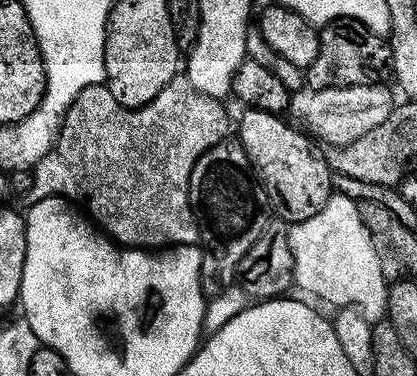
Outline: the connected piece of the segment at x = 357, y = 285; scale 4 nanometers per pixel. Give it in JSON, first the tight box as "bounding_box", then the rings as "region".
{"bounding_box":[288,193,390,324],"region":[[[333,193],[314,217],[289,226],[288,240],[292,278],[300,291],[326,297],[338,309],[355,307],[371,324],[387,316],[390,283],[382,273],[382,265],[378,265],[378,253],[374,253],[374,241],[370,241],[357,200]]]}

